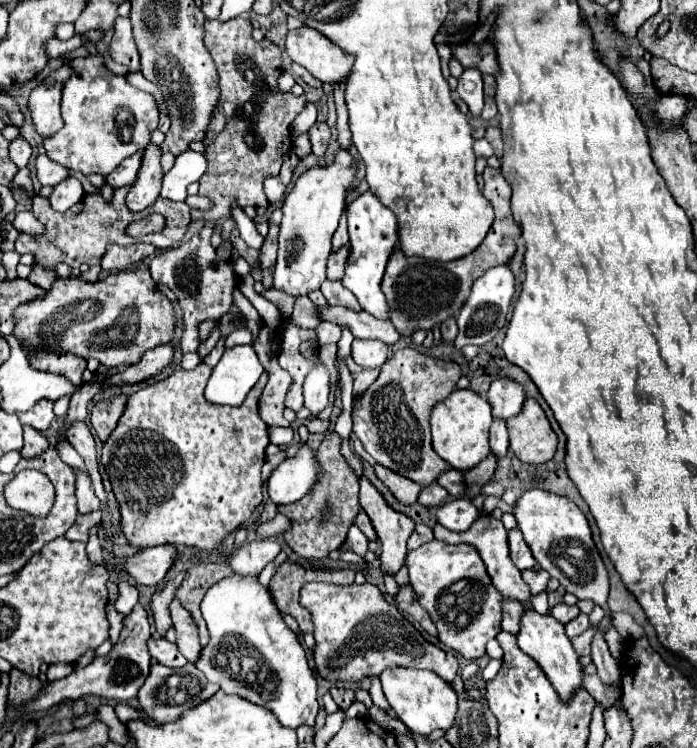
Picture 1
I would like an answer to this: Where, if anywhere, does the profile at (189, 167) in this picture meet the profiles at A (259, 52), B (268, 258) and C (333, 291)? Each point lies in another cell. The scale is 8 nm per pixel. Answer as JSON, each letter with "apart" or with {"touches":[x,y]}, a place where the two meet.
{"A":{"touches":[206,166]},"B":"apart","C":"apart"}

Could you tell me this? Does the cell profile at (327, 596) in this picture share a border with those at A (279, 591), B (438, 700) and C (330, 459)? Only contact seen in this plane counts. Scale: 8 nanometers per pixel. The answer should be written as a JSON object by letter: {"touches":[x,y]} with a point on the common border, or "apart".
{"A":{"touches":[320,582]},"B":{"touches":[417,669]},"C":"apart"}

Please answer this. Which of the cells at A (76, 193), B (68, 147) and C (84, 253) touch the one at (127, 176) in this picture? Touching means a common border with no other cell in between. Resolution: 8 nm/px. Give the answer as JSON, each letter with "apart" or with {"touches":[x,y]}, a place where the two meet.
{"A":"apart","B":{"touches":[123,160]},"C":{"touches":[121,186]}}

